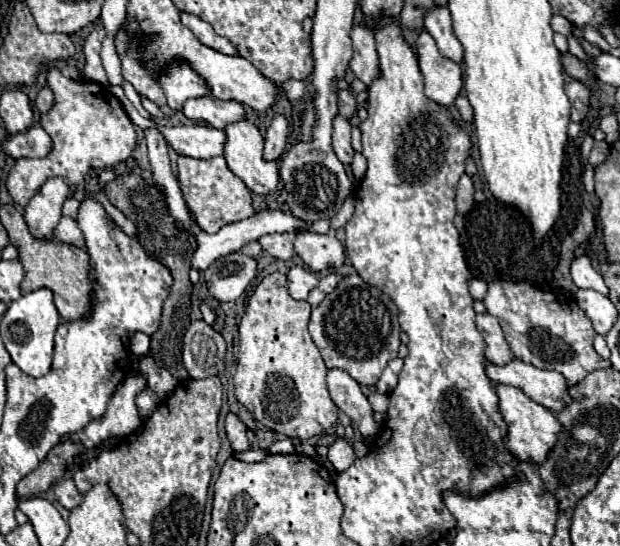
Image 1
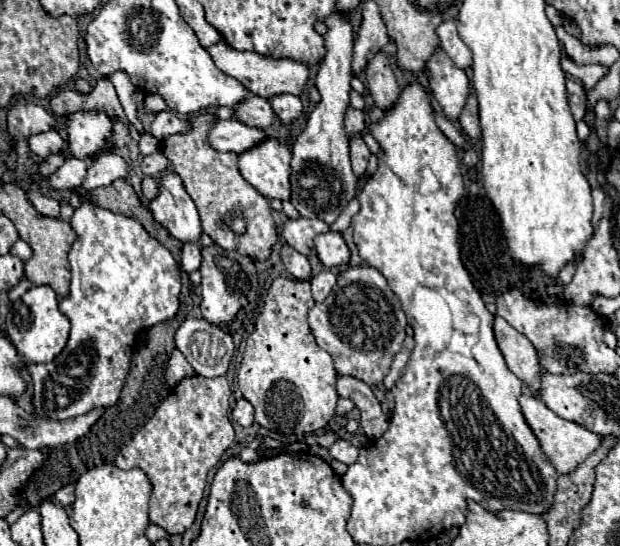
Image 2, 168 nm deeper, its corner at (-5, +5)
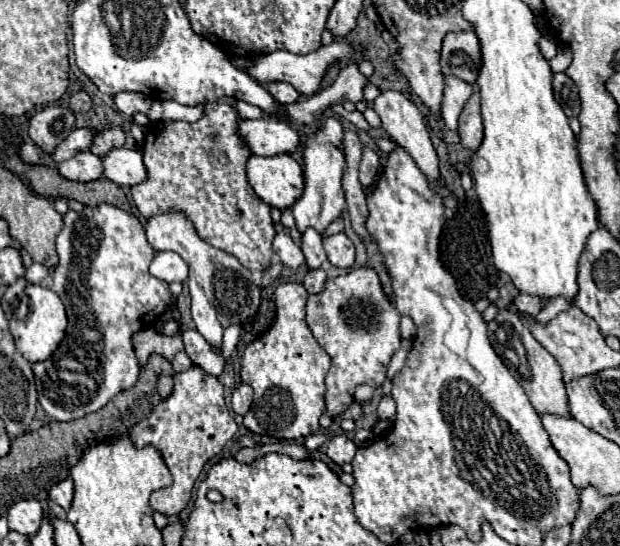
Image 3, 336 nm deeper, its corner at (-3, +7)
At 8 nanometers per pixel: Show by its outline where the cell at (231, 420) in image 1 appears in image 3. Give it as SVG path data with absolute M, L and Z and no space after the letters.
M241 383L233 395L231 395L231 409L237 413L237 415L245 415L251 407L251 399L253 399L253 389L245 383Z

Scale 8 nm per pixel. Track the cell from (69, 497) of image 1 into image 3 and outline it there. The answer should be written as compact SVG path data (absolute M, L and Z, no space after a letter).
M67 477L61 483L57 483L49 491L49 499L55 501L55 503L59 503L63 509L69 509L71 507L71 501L73 501L73 481Z

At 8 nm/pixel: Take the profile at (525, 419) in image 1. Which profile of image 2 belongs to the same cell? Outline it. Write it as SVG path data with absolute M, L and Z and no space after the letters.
M523 393L519 397L519 405L521 405L521 411L523 411L523 417L527 421L527 425L531 427L531 431L535 433L535 437L539 439L541 443L541 449L545 453L545 457L555 465L555 469L559 473L569 473L573 471L587 455L591 455L597 447L599 447L599 435L587 431L585 427L573 423L573 421L567 421L559 415L555 415L543 401L539 401L535 395L531 393Z

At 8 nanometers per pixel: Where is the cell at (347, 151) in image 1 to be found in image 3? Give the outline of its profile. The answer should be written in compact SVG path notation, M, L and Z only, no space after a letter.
M363 149L363 159L361 159L361 167L359 167L361 185L363 185L365 189L373 187L375 181L377 181L379 171L381 171L381 165L379 165L377 153L371 151L371 149Z

